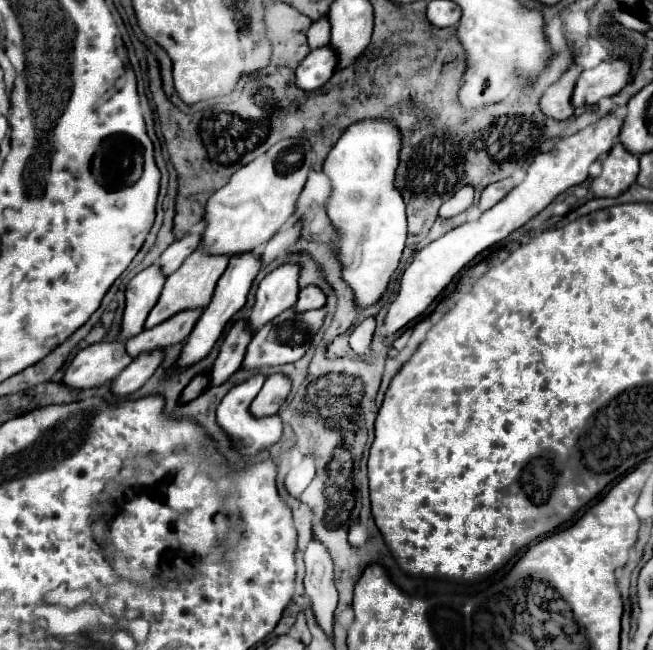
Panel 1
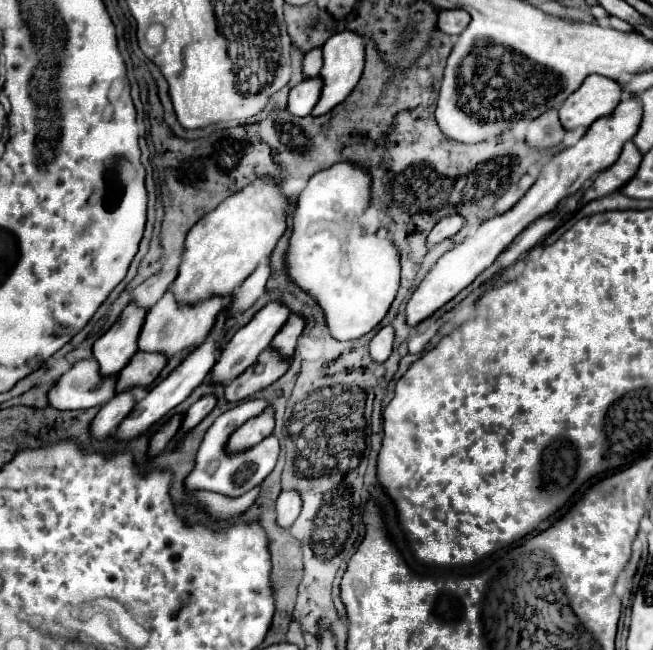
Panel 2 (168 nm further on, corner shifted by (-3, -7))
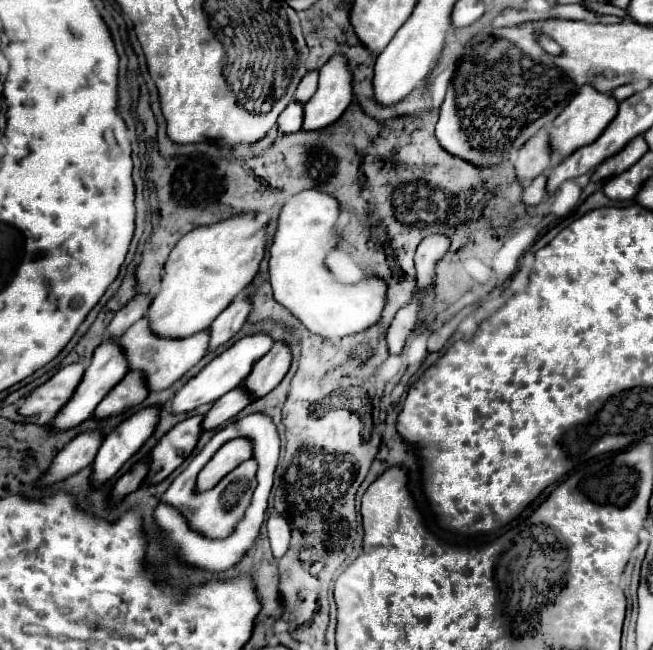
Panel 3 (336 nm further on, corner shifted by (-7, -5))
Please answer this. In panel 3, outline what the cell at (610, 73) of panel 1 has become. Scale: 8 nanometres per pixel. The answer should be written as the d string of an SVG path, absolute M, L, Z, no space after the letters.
M588 86L582 88L582 92L558 114L558 120L554 120L552 126L548 128L550 150L560 158L570 156L574 150L592 144L604 132L604 128L614 120L616 114L618 114L618 102L614 102L614 98L610 98L608 94L594 92L594 88Z

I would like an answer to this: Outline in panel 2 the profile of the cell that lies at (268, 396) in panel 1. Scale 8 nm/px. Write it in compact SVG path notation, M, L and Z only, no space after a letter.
M266 406L266 410L262 414L250 418L246 424L242 424L242 428L238 428L232 434L232 438L228 442L228 450L230 452L246 450L246 448L258 444L268 434L272 434L272 430L274 430L274 408Z

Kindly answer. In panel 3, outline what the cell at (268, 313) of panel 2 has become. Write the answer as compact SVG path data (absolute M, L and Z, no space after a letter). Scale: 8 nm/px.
M256 334L256 336L246 336L242 340L238 340L232 348L228 348L226 352L218 354L200 374L196 374L194 378L190 378L178 392L176 396L170 400L170 406L168 410L172 414L186 414L186 412L192 412L194 408L202 406L202 404L208 404L208 402L216 402L222 394L238 388L242 384L242 380L250 374L252 366L272 348L272 338L266 336L266 334Z

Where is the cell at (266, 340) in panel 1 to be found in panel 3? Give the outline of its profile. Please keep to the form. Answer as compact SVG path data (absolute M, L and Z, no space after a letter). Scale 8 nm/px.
M240 388L226 392L220 400L214 402L214 406L210 408L210 412L204 416L204 420L202 420L202 432L220 428L222 424L226 424L230 418L234 418L248 404L250 404L250 396L246 396L246 392L242 392Z

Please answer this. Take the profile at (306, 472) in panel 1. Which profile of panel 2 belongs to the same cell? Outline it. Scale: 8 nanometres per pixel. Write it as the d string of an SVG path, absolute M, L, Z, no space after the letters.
M284 490L278 496L276 502L276 512L278 512L278 524L284 528L290 528L292 522L298 518L302 510L302 498L298 490Z

